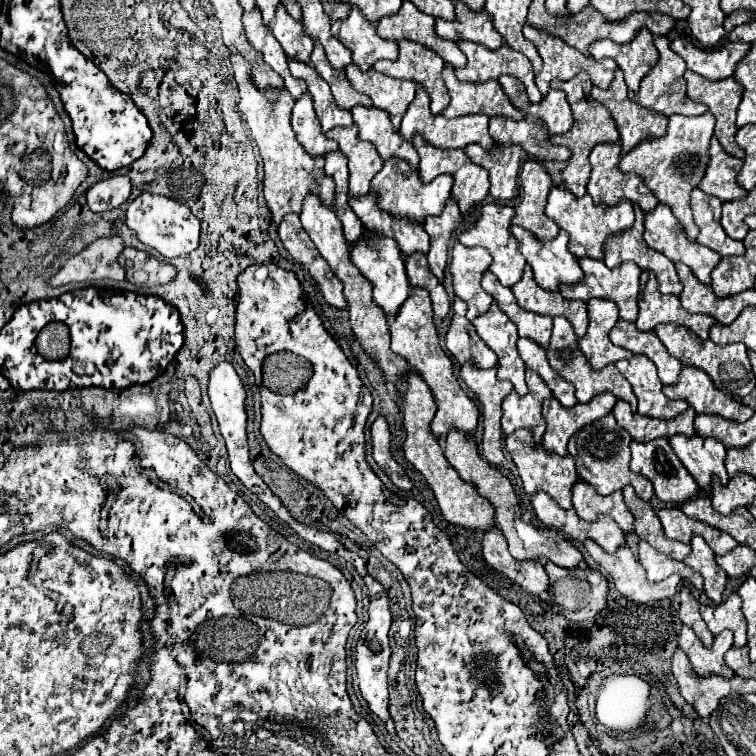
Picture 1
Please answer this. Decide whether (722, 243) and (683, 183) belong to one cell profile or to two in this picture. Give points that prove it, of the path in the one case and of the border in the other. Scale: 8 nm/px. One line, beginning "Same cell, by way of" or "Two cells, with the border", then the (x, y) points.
Two cells, with the border (696, 241), (696, 238), (699, 234), (699, 228), (698, 225), (694, 222), (690, 202), (691, 193), (696, 188), (699, 187)

